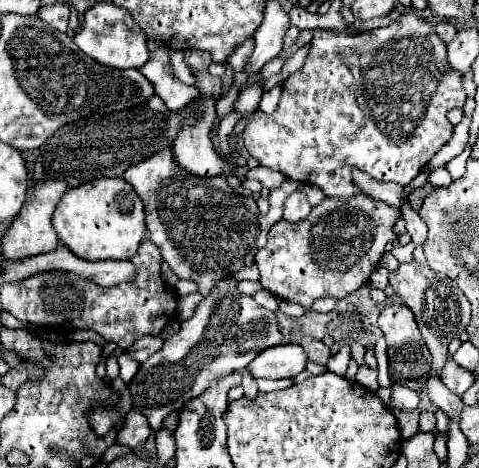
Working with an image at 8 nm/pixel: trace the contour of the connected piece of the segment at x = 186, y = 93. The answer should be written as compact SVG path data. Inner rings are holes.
M168 48L152 50L150 60L140 68L140 72L154 84L156 94L164 100L168 110L180 110L198 96L196 86L186 86L178 78L174 78Z

